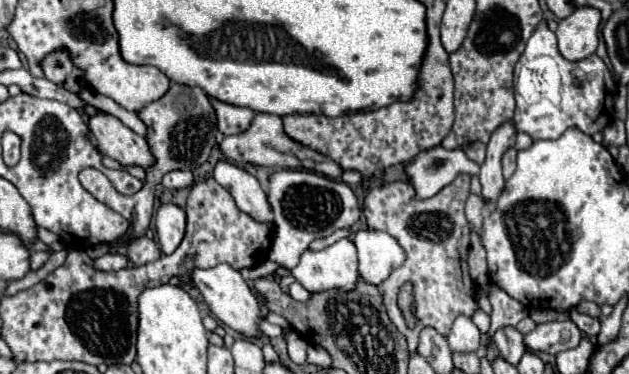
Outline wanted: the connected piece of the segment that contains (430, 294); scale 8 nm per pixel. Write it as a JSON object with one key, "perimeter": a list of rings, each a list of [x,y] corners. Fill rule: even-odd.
{"perimeter":[[[459,175],[451,185],[447,185],[439,195],[431,199],[415,199],[415,193],[409,183],[395,181],[387,183],[383,187],[371,189],[363,203],[363,213],[367,217],[367,225],[371,231],[385,231],[393,235],[399,245],[405,249],[407,259],[405,263],[391,273],[387,281],[379,285],[383,291],[383,303],[387,307],[389,319],[393,325],[407,337],[409,351],[417,351],[419,333],[425,327],[433,327],[441,335],[449,335],[451,325],[455,317],[465,315],[473,317],[473,313],[479,309],[475,299],[475,281],[469,275],[467,265],[467,253],[469,253],[469,223],[465,219],[463,207],[469,197],[469,175]],[[411,281],[413,283],[413,295],[415,295],[415,315],[419,323],[415,329],[407,329],[403,315],[397,307],[397,293],[399,287]]]}

